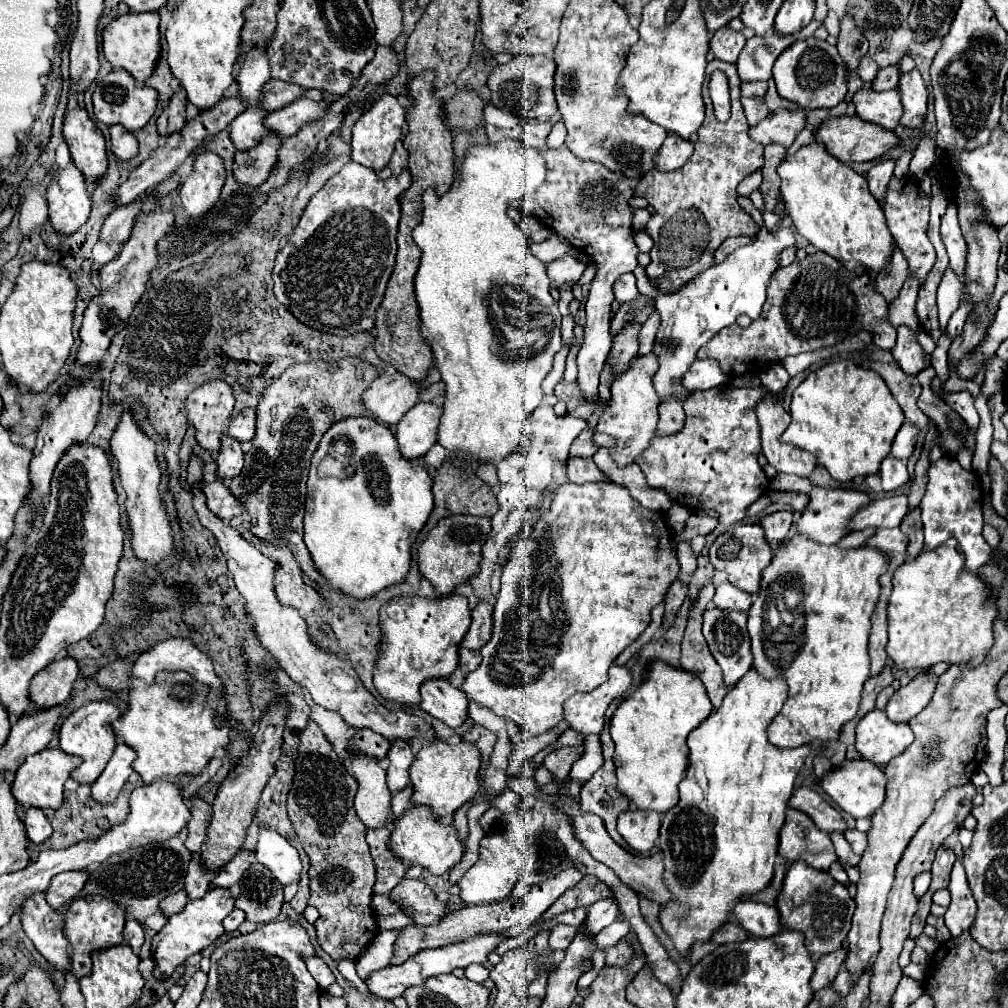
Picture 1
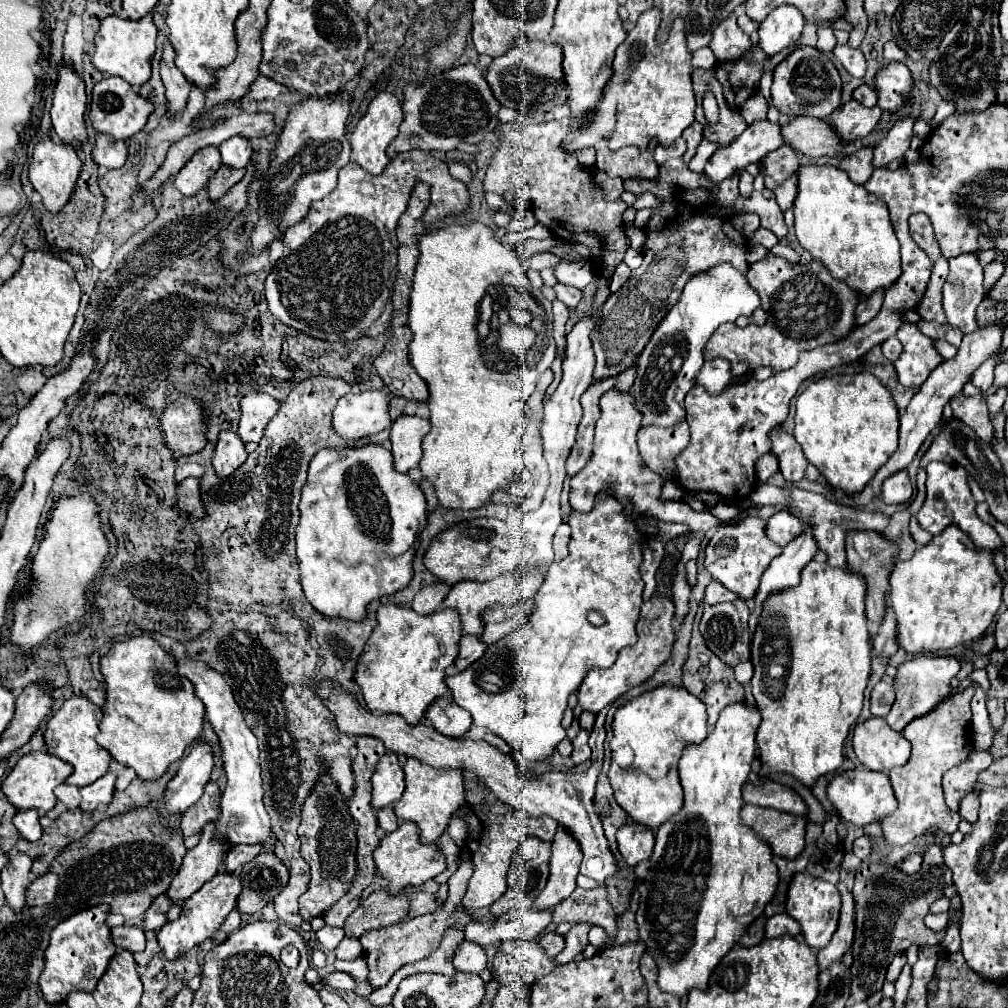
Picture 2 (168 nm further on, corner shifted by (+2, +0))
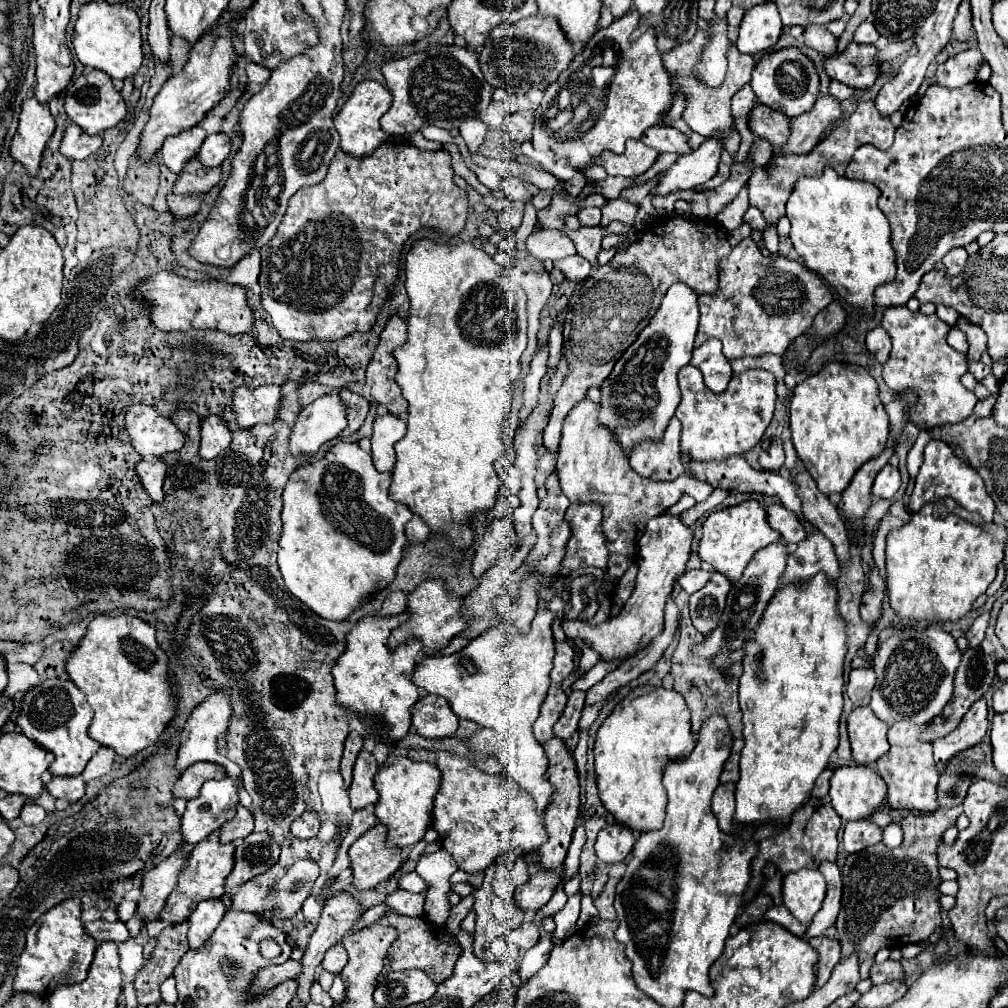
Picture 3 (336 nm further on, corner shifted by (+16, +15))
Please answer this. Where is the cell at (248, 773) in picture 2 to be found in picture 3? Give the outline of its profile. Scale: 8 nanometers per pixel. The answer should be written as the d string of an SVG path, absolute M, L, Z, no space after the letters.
M224 776L222 780L208 780L202 784L200 796L188 800L182 816L182 840L186 844L198 844L208 834L216 832L224 822L232 820L240 804L238 788L240 780Z

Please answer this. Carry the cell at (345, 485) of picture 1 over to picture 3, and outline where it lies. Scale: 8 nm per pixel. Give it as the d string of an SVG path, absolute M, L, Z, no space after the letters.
M396 414L374 418L372 454L358 444L338 442L318 462L300 466L282 492L282 536L278 566L286 588L318 616L348 618L368 596L386 588L402 560L406 524L412 512L390 498L394 444L406 434L406 420Z

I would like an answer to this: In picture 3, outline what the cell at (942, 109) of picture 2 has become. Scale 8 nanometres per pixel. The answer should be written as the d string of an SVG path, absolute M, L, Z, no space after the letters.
M968 48L938 66L934 84L948 86L948 88L970 84L976 80L976 74L982 64L984 64L982 52L978 52L978 48Z

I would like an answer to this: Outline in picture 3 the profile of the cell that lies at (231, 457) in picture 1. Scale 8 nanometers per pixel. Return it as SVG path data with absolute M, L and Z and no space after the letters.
M208 416L202 420L202 444L200 456L206 460L216 458L230 446L230 430L220 416Z

